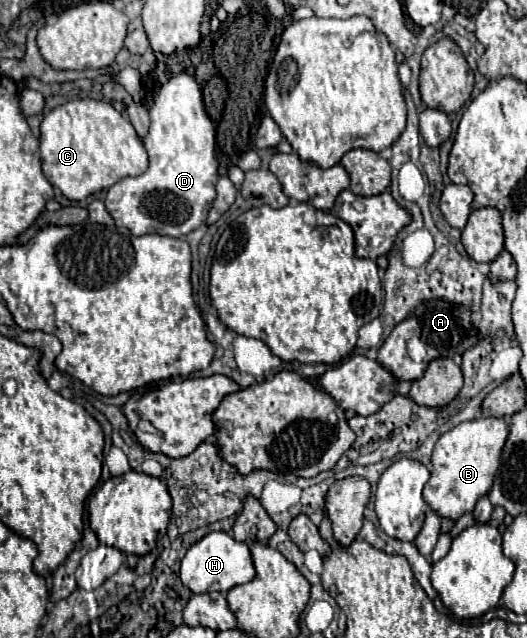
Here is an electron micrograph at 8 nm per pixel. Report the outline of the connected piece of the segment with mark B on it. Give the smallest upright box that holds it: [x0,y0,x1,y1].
[425,418,509,520]

